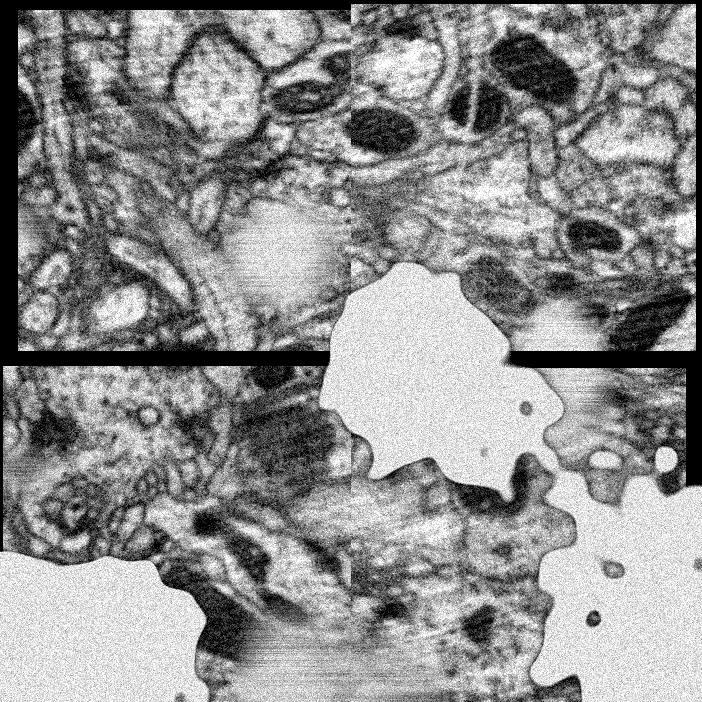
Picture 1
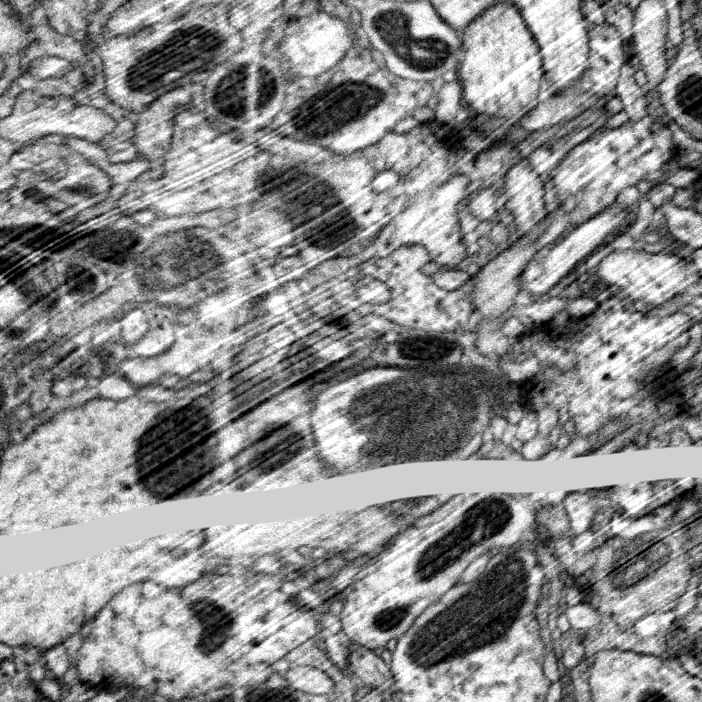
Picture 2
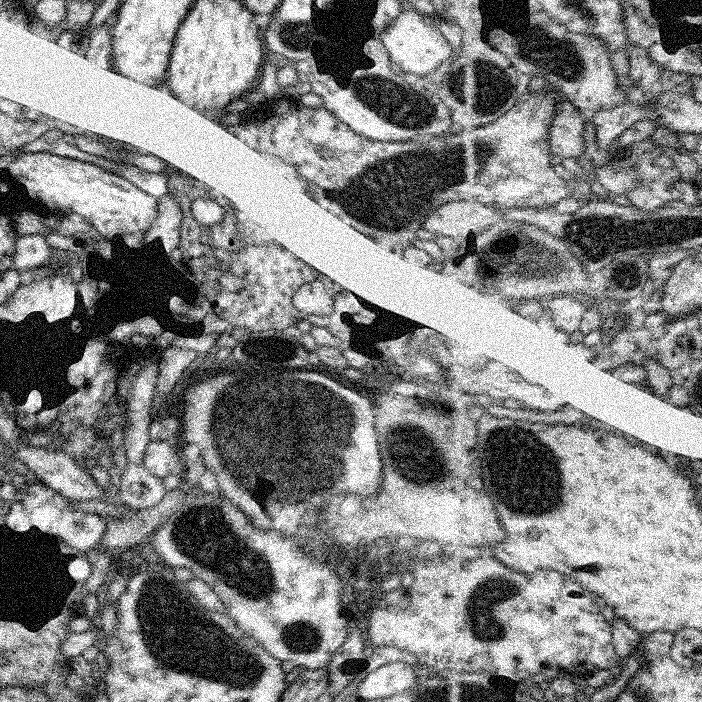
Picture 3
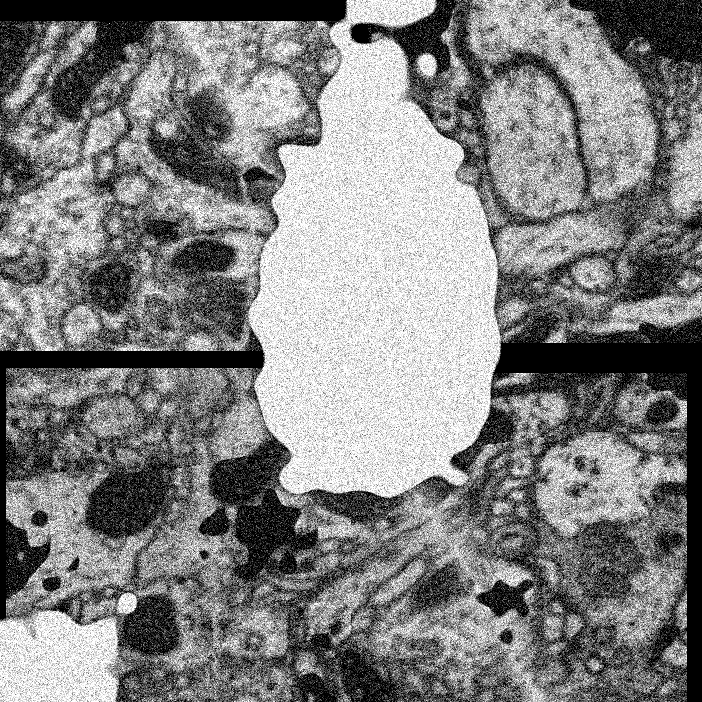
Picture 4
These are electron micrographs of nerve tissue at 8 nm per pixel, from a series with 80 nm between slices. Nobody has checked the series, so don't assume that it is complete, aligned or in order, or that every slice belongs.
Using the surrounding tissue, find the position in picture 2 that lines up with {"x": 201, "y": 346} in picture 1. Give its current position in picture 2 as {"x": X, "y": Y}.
{"x": 529, "y": 320}

